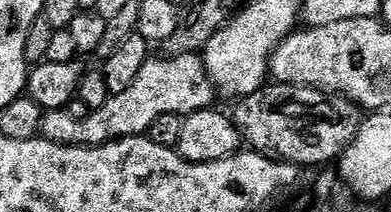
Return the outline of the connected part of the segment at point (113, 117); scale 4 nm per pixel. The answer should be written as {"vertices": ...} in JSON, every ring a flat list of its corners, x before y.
{"vertices":[[200,53,175,54,157,58,151,56,143,64,135,84,118,94,110,94,103,108,91,110,85,120,75,120,64,110,46,110,41,121,40,137,64,146,104,146,118,138,144,135,159,120,159,116,179,114,188,116,214,105,215,91]]}

